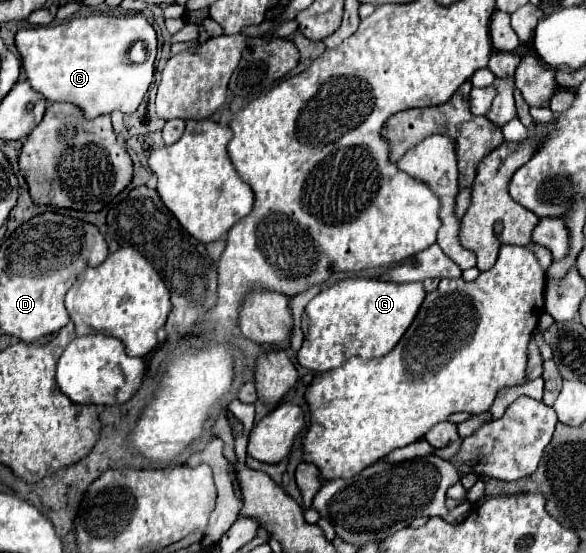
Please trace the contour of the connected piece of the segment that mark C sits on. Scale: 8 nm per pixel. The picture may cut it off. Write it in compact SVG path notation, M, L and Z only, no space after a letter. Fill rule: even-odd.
M84 16L58 26L20 28L16 32L16 48L34 90L44 94L48 102L72 102L80 106L88 118L114 110L124 114L134 112L154 78L156 32L142 16ZM138 40L146 42L148 58L142 64L132 64L128 50Z

